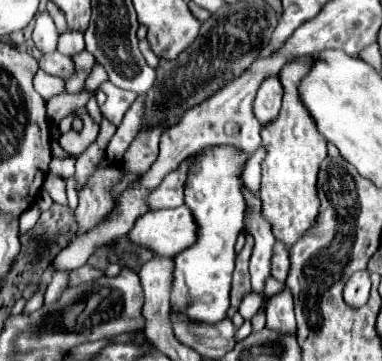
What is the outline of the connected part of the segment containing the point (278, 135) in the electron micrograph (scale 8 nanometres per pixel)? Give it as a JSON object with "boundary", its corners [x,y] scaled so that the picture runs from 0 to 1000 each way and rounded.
{"boundary":[[[785,158],[754,175],[743,197],[733,197],[733,224],[743,241],[743,280],[728,324],[686,352],[686,407],[696,413],[696,440],[686,446],[686,596],[707,612],[712,645],[749,684],[764,684],[780,657],[806,640],[832,596],[832,540],[827,540],[827,485],[838,468],[838,446],[853,435],[853,385],[827,363],[827,341],[817,341],[817,319],[785,285],[780,230],[812,197],[827,158]]]}

